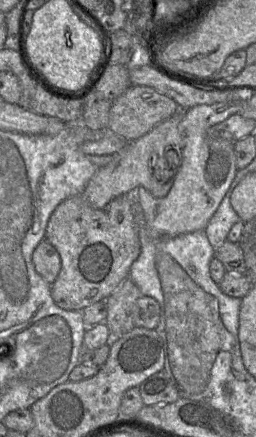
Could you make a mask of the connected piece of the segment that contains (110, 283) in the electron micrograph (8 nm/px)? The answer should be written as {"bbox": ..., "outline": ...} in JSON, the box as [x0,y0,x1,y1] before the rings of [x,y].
{"bbox":[45,194,140,311],"outline":[[[130,194],[118,196],[104,208],[94,209],[81,195],[61,202],[48,221],[45,240],[55,247],[60,255],[61,269],[51,285],[51,296],[55,304],[68,311],[83,311],[86,307],[106,300],[126,279],[133,262],[140,254],[138,226],[133,212],[134,198]]]}

